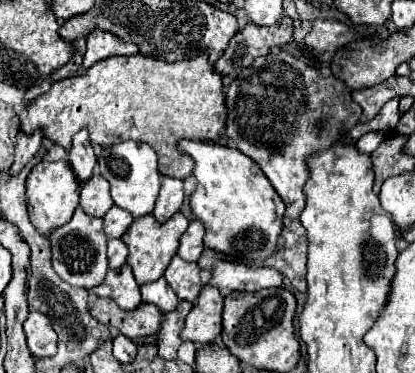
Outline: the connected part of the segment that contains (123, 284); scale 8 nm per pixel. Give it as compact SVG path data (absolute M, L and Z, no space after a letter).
M124 264L118 270L110 270L106 274L104 282L100 286L94 287L92 292L96 292L98 296L112 298L124 310L134 310L142 302L140 286L138 286L132 270L128 268L128 264Z

